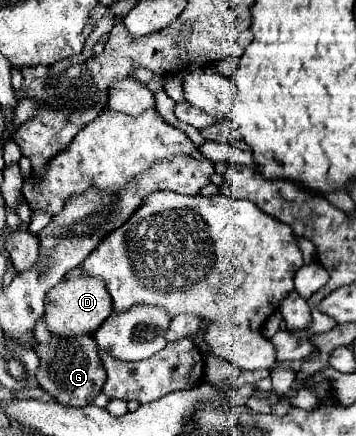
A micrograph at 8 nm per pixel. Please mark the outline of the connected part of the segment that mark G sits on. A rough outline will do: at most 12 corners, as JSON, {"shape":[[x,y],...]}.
{"shape":[[92,336],[38,342],[36,380],[62,406],[88,406],[106,370]]}

